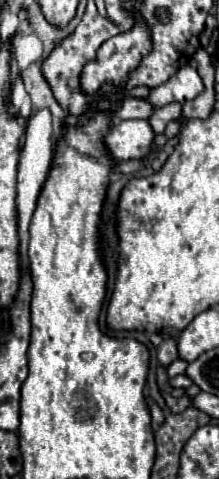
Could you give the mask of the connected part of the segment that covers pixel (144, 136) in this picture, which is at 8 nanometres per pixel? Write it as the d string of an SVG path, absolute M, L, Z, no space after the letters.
M130 119L116 123L104 143L116 161L128 161L148 155L154 145L154 137L156 135L148 119Z

